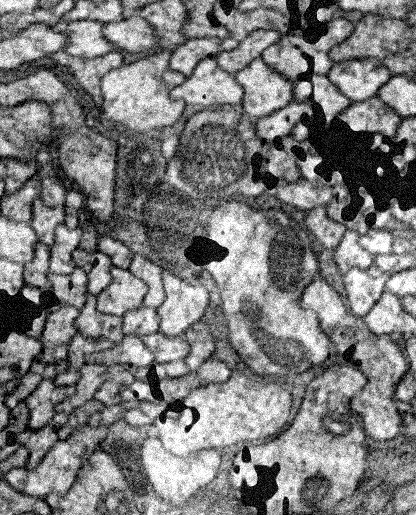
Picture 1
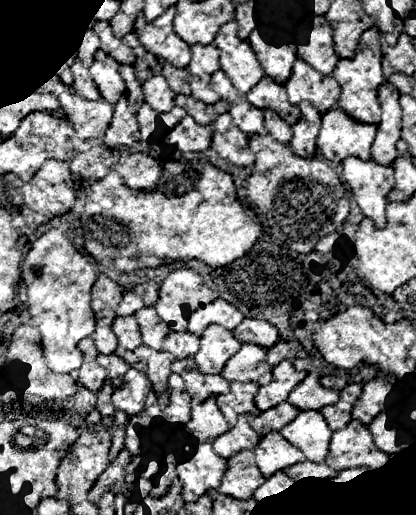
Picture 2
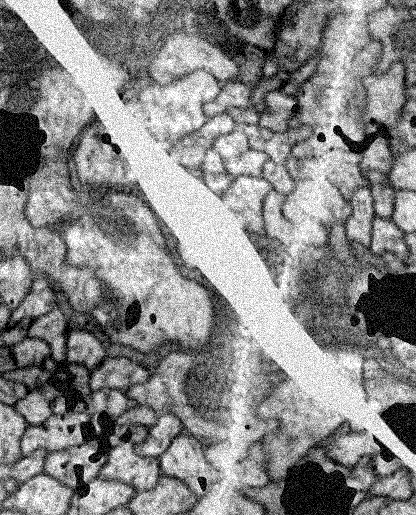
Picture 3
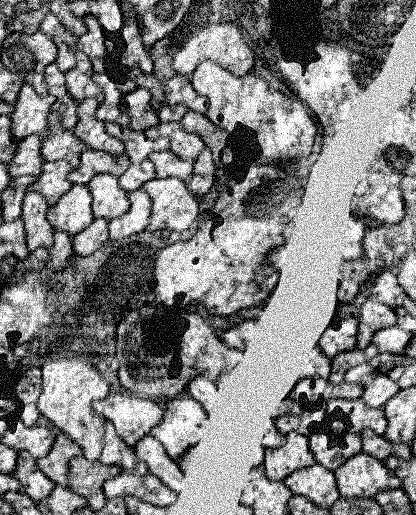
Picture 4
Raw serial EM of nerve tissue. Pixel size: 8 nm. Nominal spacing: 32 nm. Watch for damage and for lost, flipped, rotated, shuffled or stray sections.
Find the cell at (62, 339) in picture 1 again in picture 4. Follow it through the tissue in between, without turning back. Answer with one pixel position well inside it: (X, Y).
(57, 145)

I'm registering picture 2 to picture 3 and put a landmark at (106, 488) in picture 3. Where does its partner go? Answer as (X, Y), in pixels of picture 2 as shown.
(312, 55)

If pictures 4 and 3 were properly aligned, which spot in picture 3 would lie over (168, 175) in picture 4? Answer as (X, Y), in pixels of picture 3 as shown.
(250, 175)

